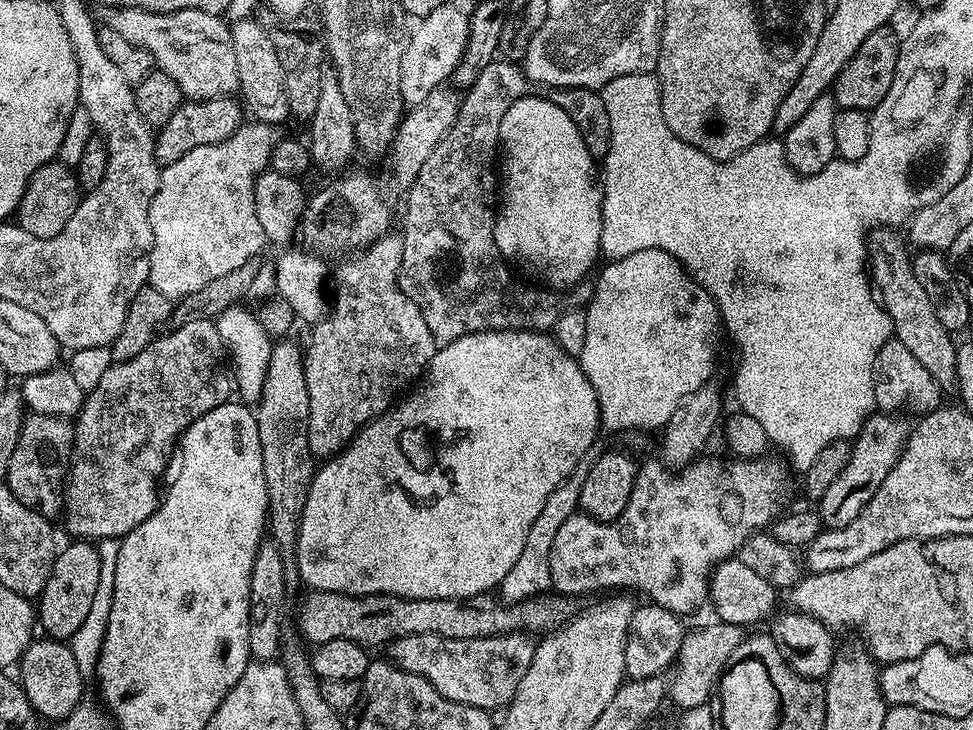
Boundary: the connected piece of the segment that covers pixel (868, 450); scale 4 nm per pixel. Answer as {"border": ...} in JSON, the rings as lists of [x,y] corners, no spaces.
{"border":[[[876,410],[864,421],[859,436],[855,437],[852,444],[852,457],[846,462],[842,474],[838,474],[838,478],[834,478],[830,486],[826,486],[818,501],[820,523],[825,529],[850,526],[850,522],[854,522],[854,518],[862,514],[866,502],[874,498],[874,490],[882,486],[883,479],[896,465],[896,459],[908,441],[910,424],[902,417],[900,414]]]}

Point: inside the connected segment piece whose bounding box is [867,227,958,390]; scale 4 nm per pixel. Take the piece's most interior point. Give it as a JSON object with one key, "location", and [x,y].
{"location":[916,324]}

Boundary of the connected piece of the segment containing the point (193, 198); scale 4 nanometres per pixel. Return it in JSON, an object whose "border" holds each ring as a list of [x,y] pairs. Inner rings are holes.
{"border":[[[241,123],[238,131],[230,134],[230,138],[226,138],[222,142],[211,144],[210,146],[198,146],[198,150],[190,150],[190,154],[182,154],[182,158],[178,158],[178,162],[170,162],[169,164],[163,165],[160,169],[160,185],[150,202],[152,249],[150,250],[148,284],[154,290],[158,290],[158,294],[162,294],[167,300],[179,302],[183,296],[188,296],[188,298],[195,297],[196,292],[202,290],[210,282],[214,282],[214,278],[222,278],[222,274],[230,274],[230,270],[238,270],[238,266],[257,259],[261,255],[259,252],[263,248],[266,248],[262,222],[258,222],[256,211],[254,210],[254,186],[256,185],[257,176],[269,167],[272,158],[272,147],[276,144],[278,133],[276,133],[277,129],[271,124],[251,123]]]}

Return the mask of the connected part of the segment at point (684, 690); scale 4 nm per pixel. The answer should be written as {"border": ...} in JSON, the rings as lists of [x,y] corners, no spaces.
{"border":[[[715,622],[705,628],[685,631],[680,653],[676,655],[674,669],[676,673],[670,676],[670,700],[677,704],[677,709],[702,706],[708,702],[712,686],[719,678],[724,663],[732,659],[736,649],[745,643],[746,632],[736,625],[736,622]]]}

